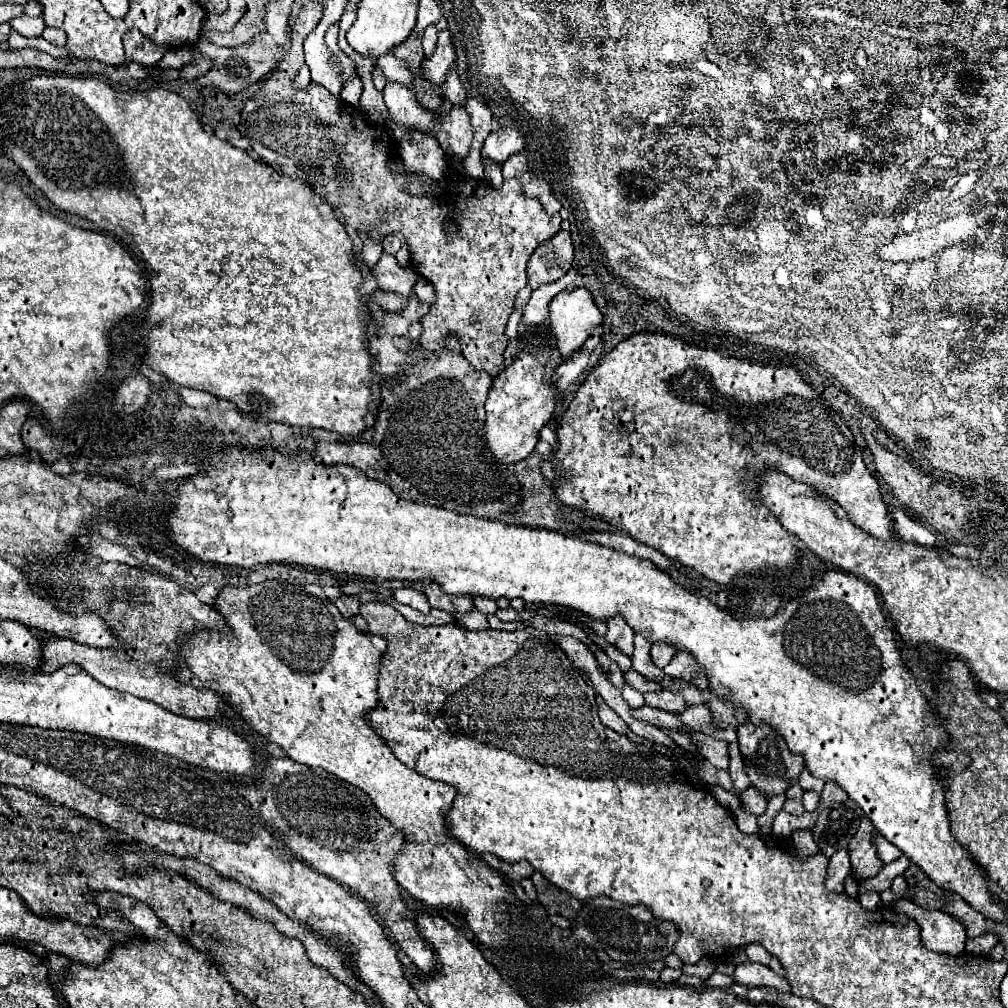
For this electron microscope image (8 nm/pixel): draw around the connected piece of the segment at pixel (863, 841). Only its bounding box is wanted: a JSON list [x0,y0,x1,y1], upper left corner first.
[850,819,884,879]

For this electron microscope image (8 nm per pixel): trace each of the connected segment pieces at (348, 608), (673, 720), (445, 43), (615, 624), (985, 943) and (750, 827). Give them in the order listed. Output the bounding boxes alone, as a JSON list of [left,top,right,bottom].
[[332,595,360,619],[634,705,684,729],[422,29,454,85],[606,615,634,655],[966,931,998,955],[734,809,760,833]]

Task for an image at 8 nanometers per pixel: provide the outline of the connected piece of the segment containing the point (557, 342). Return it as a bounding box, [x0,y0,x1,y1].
[548,287,602,359]

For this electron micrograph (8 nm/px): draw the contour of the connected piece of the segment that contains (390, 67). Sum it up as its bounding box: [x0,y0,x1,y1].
[376,53,408,85]

